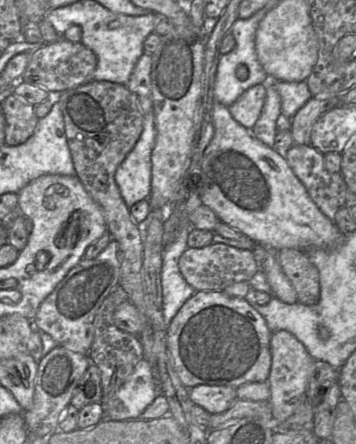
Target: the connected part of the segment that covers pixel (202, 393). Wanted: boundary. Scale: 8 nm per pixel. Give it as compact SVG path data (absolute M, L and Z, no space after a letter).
M198 385L188 391L189 398L212 414L223 413L238 399L236 388L225 385Z

